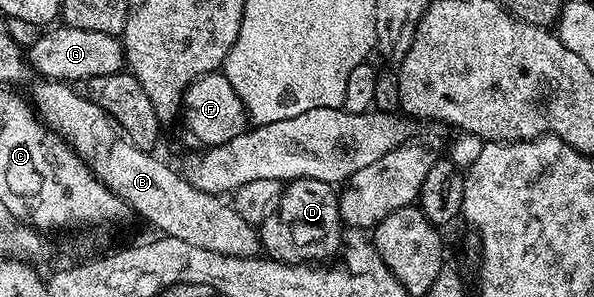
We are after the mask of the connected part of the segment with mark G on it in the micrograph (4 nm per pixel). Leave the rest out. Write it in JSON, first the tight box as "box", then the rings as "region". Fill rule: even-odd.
{"box":[25,25,124,84],"region":[[[56,25],[43,34],[31,50],[26,51],[25,57],[34,73],[40,79],[68,84],[81,84],[93,76],[109,76],[118,74],[124,69],[122,41],[116,35],[105,32],[85,32],[85,28]]]}

